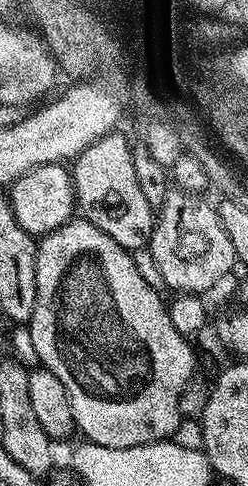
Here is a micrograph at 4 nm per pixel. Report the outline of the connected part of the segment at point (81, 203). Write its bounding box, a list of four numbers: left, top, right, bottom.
[74,132,157,251]

